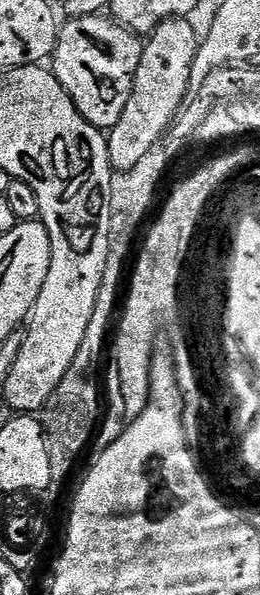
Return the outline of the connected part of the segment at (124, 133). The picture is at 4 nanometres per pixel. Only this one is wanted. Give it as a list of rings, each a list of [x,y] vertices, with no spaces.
[[[187,17],[167,19],[163,23],[158,23],[154,31],[146,36],[141,53],[141,65],[137,65],[137,73],[133,77],[129,102],[121,113],[121,121],[109,128],[107,135],[109,157],[116,172],[134,172],[134,167],[151,150],[152,154],[160,146],[163,136],[175,121],[175,114],[185,101],[201,42],[200,32],[195,32],[191,21]]]

